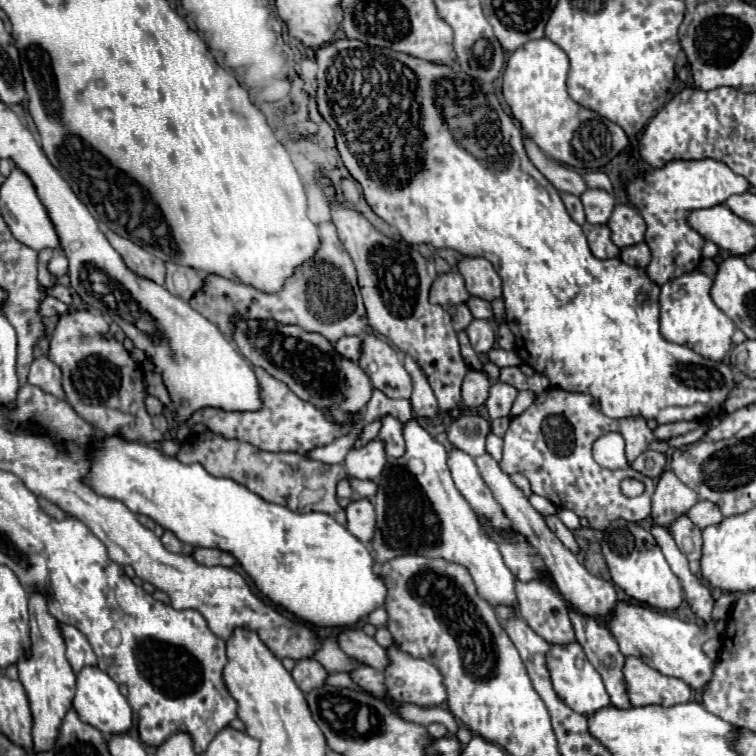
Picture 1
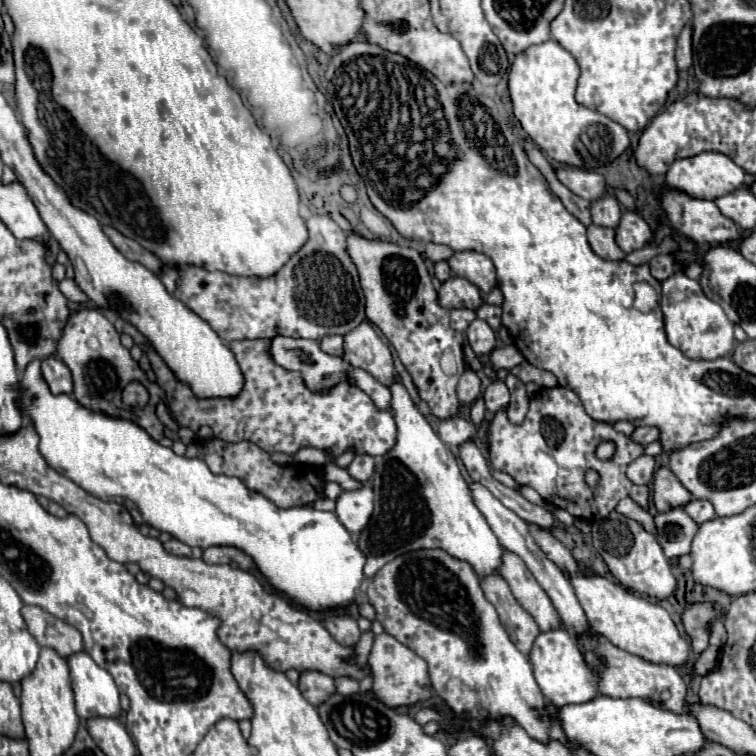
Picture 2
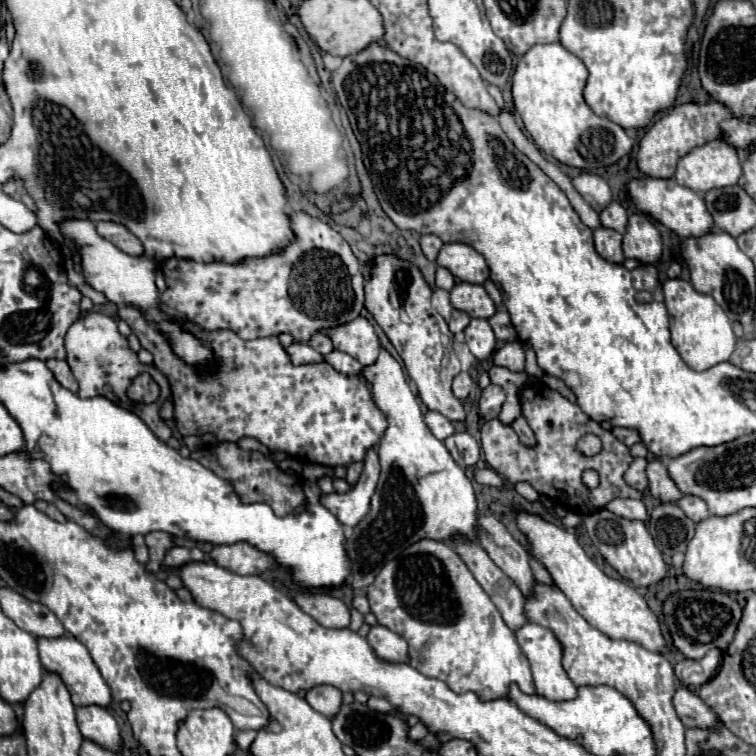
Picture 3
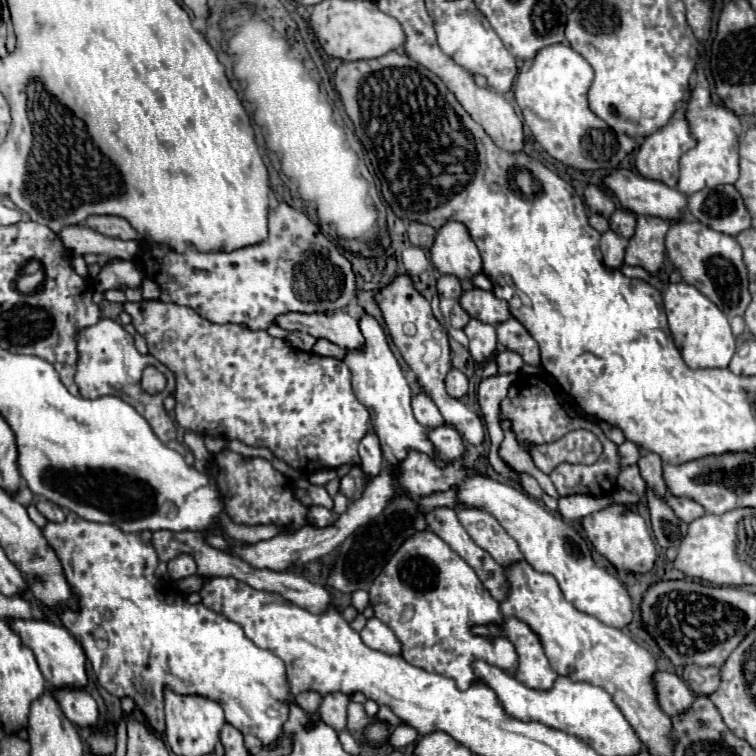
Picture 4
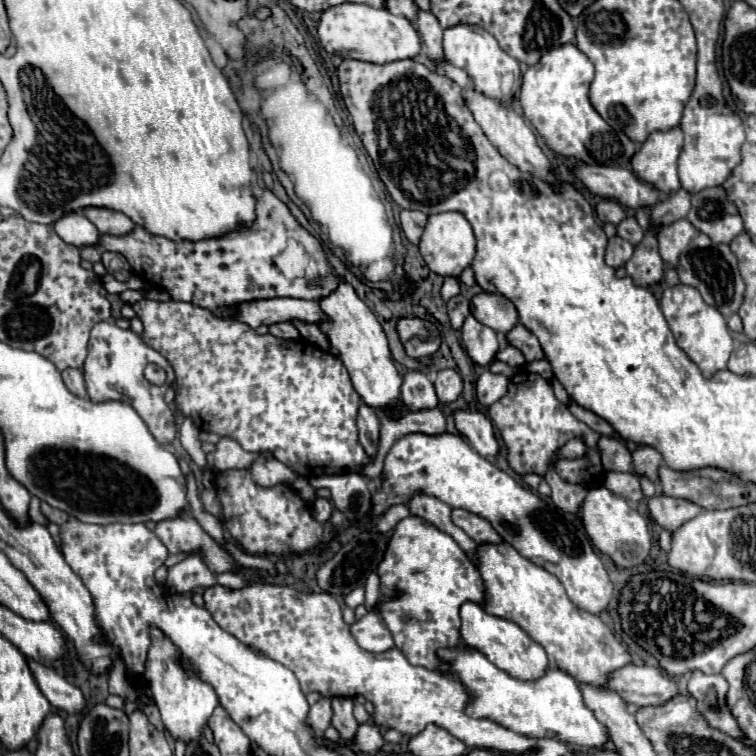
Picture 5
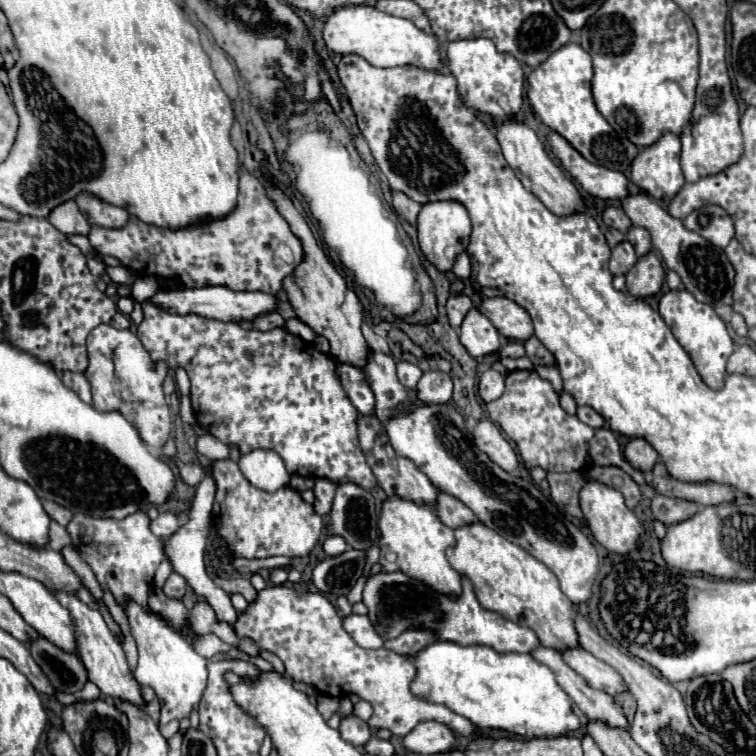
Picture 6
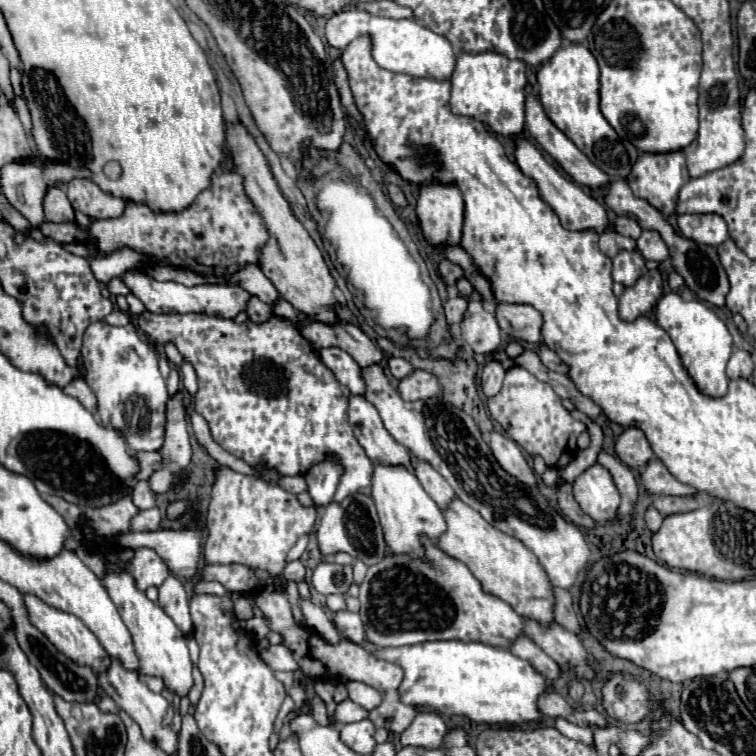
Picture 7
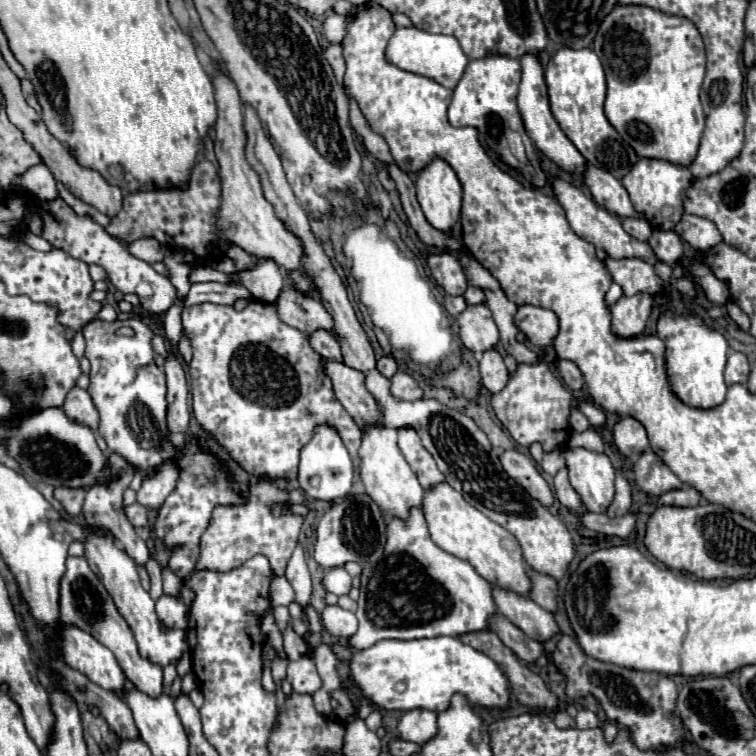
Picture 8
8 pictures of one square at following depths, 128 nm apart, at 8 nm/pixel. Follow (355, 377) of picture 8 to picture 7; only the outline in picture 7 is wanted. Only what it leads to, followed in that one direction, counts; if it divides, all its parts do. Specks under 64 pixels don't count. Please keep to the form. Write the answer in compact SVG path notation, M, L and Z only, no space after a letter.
M350 394L348 400L350 426L354 428L354 436L366 450L368 458L382 464L404 464L408 470L412 470L408 450L402 444L396 444L396 440L384 428L376 406L360 394Z

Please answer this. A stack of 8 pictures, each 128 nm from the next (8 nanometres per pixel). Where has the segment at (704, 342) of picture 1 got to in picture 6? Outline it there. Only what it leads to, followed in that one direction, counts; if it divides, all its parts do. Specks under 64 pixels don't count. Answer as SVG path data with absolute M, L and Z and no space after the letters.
M670 290L668 294L664 294L660 298L660 316L670 326L672 334L676 336L680 346L688 352L688 356L694 362L704 384L708 384L712 390L720 390L724 386L726 362L734 350L734 344L726 330L726 324L714 312L714 308L698 302L688 290Z

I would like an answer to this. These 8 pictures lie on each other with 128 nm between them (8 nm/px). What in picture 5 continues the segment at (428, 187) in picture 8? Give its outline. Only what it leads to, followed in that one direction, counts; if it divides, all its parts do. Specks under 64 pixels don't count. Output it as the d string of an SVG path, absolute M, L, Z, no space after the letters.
M460 212L430 214L418 246L420 246L420 254L426 262L426 266L440 276L456 276L458 278L460 272L466 266L470 266L470 262L476 254L476 240L474 240L472 226Z

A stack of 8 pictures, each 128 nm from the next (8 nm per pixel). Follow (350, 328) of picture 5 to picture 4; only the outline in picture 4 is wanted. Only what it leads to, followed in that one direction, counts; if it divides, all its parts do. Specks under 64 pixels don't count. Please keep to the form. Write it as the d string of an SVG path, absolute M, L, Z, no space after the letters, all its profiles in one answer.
M362 312L360 320L360 332L364 332L364 348L356 348L356 352L348 352L344 356L344 362L350 368L352 374L352 390L356 394L356 398L368 408L370 412L370 420L372 420L372 428L380 438L380 446L384 452L384 460L388 466L396 468L404 458L408 450L420 450L432 458L438 458L438 452L434 448L434 444L428 440L426 430L422 424L416 422L412 406L410 406L410 398L412 398L412 390L400 370L398 360L394 358L386 334L382 330L382 326L376 322L374 316Z

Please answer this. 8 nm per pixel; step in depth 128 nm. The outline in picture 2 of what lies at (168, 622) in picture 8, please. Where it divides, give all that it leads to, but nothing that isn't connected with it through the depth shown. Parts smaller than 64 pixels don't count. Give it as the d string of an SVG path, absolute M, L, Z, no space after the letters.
M174 538L168 540L168 542L164 542L164 550L170 552L170 554L174 554L174 556L192 556L192 548L186 546L180 540L174 540Z

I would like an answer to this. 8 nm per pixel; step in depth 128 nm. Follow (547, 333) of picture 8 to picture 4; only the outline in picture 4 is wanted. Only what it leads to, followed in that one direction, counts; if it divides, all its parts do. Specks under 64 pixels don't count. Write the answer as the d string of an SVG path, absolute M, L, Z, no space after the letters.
M472 288L470 292L464 292L460 298L462 308L468 312L468 296L472 302L472 312L480 322L486 324L502 324L504 320L510 318L510 310L508 310L508 302L496 298L492 292L480 290L480 288Z

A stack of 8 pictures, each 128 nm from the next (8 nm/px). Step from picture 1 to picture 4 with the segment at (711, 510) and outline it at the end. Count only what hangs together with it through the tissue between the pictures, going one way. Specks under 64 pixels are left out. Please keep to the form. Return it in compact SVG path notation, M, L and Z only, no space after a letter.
M668 494L668 496L664 496L664 502L666 502L666 504L674 510L674 514L676 514L680 520L684 520L684 522L692 522L692 520L696 520L696 518L700 518L700 516L706 514L706 510L704 510L698 502L690 500L690 498L678 498L678 496Z

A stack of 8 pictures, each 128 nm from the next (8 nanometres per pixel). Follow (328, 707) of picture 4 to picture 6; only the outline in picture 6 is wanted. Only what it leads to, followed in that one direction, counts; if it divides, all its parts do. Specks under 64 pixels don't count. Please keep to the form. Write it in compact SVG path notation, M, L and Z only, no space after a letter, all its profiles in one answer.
M348 716L348 718L342 720L342 724L340 724L340 736L346 742L350 742L352 746L356 746L356 748L364 746L372 738L368 724L364 720L356 718L356 716Z

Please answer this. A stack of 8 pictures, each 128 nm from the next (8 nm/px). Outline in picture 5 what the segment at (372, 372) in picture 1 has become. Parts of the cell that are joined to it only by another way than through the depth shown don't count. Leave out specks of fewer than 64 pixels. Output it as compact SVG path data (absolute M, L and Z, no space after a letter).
M276 298L276 300L250 300L248 304L240 304L236 308L236 320L258 328L260 324L276 324L276 322L288 322L294 318L300 318L310 324L318 324L324 320L324 312L314 300L288 300L288 298Z

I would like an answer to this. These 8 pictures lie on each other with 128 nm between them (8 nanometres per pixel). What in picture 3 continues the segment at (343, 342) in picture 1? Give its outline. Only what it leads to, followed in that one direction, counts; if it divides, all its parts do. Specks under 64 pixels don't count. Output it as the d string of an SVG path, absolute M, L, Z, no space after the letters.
M316 332L316 336L312 336L312 340L308 340L308 344L310 344L314 350L318 350L320 354L328 354L328 352L334 350L332 340L330 340L328 336L320 334L320 332Z

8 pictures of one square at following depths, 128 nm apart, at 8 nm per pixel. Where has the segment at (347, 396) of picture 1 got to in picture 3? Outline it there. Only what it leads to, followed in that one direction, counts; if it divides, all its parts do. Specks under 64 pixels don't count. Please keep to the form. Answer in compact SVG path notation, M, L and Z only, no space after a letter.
M302 342L292 344L290 348L286 348L286 352L290 354L290 360L294 364L316 364L316 362L324 360L320 352L316 352L314 348L310 348L308 344L302 344Z

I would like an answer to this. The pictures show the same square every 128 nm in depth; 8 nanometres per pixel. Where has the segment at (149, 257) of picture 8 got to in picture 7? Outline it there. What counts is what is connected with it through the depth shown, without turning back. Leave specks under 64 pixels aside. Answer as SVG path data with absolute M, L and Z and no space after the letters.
M120 248L120 252L112 252L108 256L98 256L90 260L92 272L98 282L110 282L112 278L120 276L122 272L134 268L136 264L144 262L148 256L140 252L132 252L132 248Z

